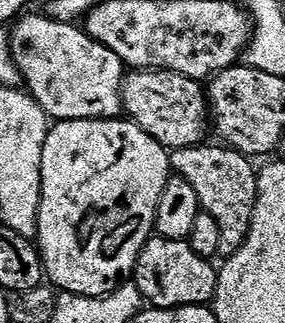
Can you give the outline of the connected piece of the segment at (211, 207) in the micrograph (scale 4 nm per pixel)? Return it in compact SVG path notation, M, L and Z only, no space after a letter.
M201 143L194 147L173 149L170 153L172 173L186 179L200 200L200 207L214 217L220 232L220 242L215 252L221 258L233 257L248 238L250 223L254 219L256 206L257 166L252 166L245 154L223 144L208 145Z

